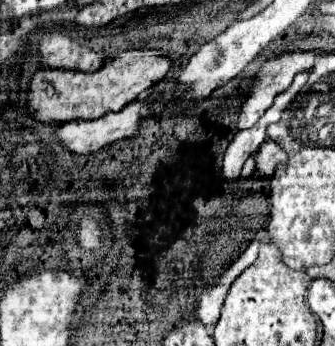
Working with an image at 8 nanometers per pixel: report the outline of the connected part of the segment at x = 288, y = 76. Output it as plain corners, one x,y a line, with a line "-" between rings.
289,53
263,63
251,87
251,93
241,107
237,129
253,127
257,119
271,107
275,95
279,95
293,83
295,73
311,67
313,67
313,53

